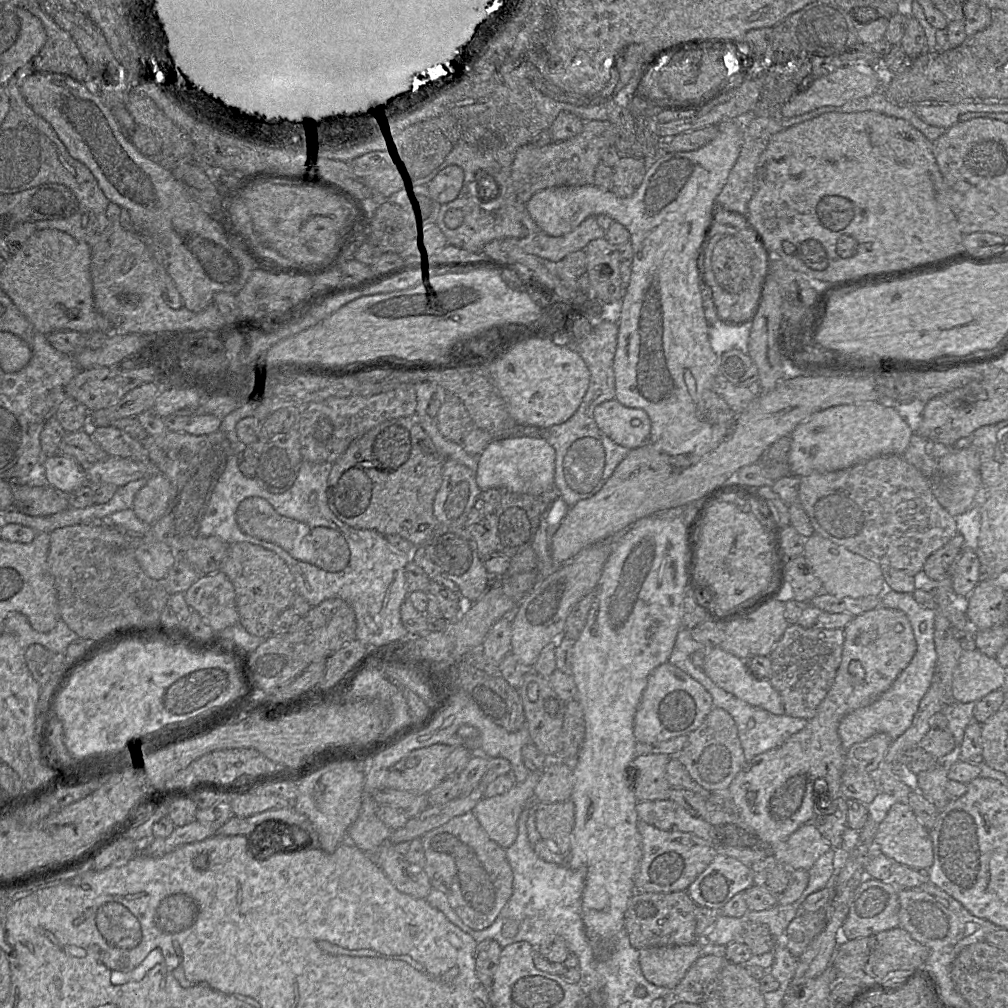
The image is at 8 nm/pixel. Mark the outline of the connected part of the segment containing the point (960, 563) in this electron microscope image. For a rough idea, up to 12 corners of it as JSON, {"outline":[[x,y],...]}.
{"outline":[[964,548],[950,570],[955,594],[980,582],[976,552]]}

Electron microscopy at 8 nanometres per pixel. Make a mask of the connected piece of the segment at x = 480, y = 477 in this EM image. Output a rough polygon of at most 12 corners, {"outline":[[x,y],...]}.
{"outline":[[543,438],[496,439],[479,455],[481,491],[537,495],[555,486]]}

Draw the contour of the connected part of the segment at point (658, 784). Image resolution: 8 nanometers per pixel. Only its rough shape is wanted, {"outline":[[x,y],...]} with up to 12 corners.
{"outline":[[639,755],[638,801],[669,799],[666,767],[671,756]]}

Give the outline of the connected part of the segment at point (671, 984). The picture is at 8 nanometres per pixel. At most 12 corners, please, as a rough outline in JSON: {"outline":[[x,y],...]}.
{"outline":[[701,941],[638,949],[644,977],[674,989],[700,957]]}

